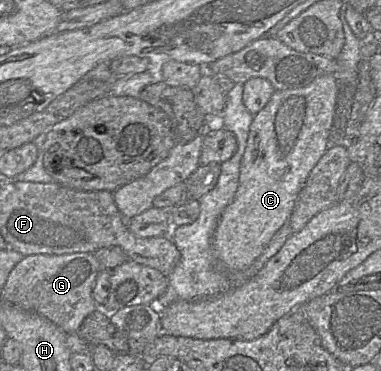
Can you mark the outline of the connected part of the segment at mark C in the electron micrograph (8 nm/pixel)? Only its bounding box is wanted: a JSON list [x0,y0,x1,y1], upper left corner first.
[212,75,338,271]

